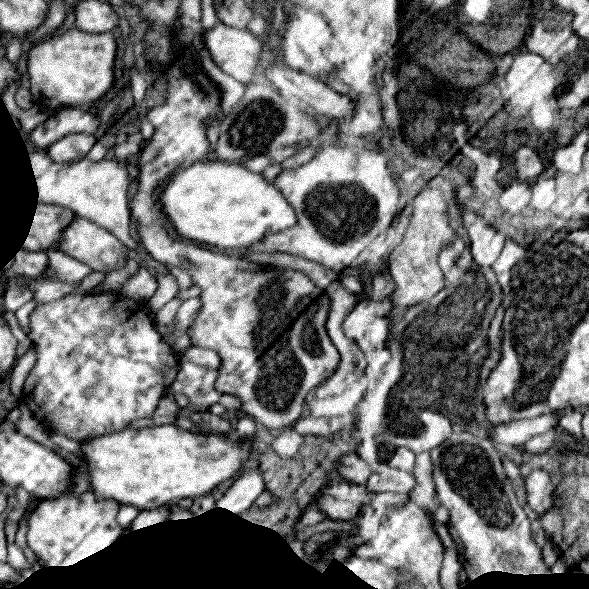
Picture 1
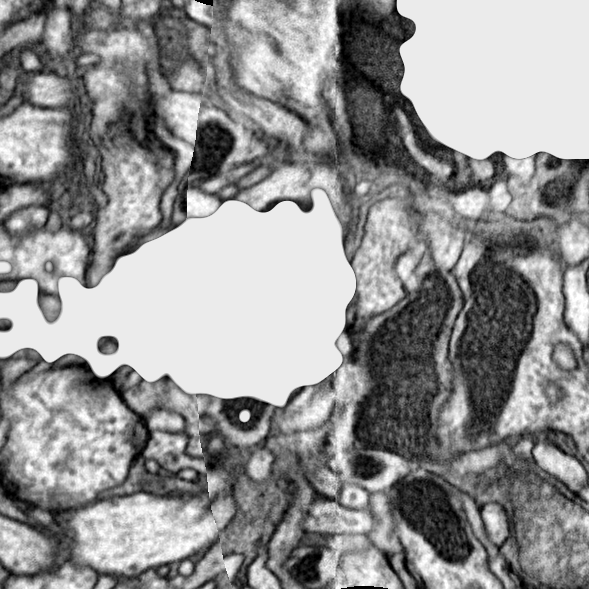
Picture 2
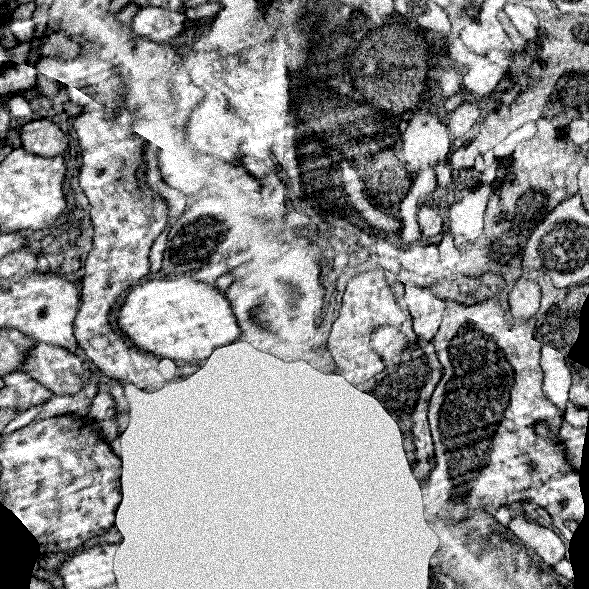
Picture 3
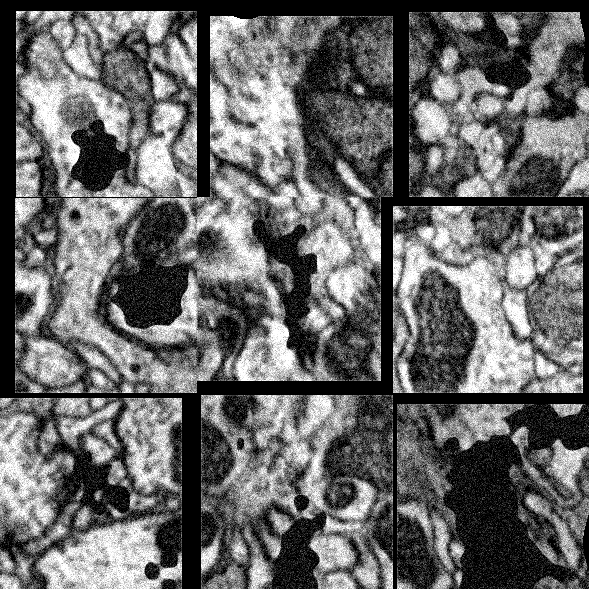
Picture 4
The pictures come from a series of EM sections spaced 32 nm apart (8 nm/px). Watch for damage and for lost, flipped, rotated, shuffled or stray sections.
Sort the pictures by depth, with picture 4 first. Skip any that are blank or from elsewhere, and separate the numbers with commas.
4, 3, 2, 1

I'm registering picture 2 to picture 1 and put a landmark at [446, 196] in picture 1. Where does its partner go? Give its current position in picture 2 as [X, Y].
[401, 205]

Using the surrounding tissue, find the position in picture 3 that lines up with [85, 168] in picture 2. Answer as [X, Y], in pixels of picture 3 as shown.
[75, 216]

